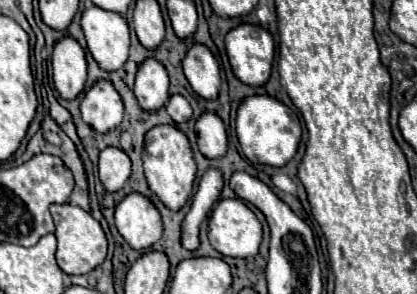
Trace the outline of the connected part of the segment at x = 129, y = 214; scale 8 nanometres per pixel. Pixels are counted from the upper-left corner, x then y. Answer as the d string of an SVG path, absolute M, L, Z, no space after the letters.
M130 192L116 206L116 228L132 248L146 250L162 236L162 216L146 196Z

